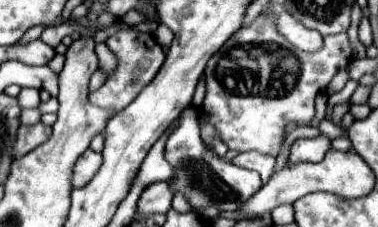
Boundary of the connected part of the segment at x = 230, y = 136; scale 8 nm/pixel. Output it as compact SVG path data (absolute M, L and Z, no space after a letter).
M257 16L255 22L249 28L241 28L235 32L235 52L231 50L231 44L215 52L207 66L205 66L205 82L207 82L207 96L201 106L201 118L203 122L209 122L217 128L219 136L225 140L225 144L231 150L237 152L251 152L257 150L261 154L279 156L281 146L285 142L285 126L297 124L297 126L309 126L315 116L315 96L321 88L325 88L331 78L349 64L351 60L351 46L347 40L347 34L331 34L325 38L325 46L319 52L301 52L293 44L289 44L273 26L271 18Z

